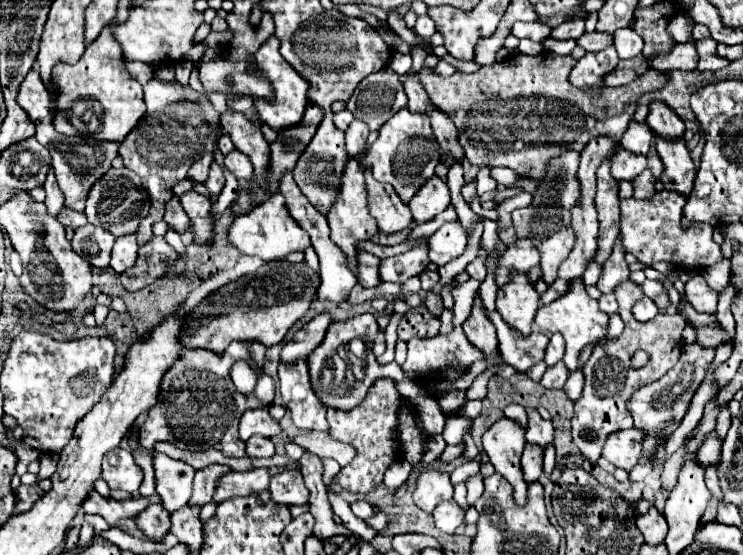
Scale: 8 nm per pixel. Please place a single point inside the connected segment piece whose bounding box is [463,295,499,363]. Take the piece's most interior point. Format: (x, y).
(480, 331)

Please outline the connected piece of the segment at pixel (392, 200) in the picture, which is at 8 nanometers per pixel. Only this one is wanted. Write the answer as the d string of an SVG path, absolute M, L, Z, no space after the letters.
M369 169L365 171L365 181L369 191L369 211L377 219L379 229L387 235L409 229L413 225L411 209L395 197L397 193L389 185L383 185L377 179L373 179Z

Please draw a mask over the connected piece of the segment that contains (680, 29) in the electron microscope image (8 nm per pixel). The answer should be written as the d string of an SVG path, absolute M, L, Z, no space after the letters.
M679 13L677 17L673 17L669 21L669 33L671 37L677 41L677 43L685 43L689 37L691 37L691 31L693 31L693 21L689 15L683 15Z

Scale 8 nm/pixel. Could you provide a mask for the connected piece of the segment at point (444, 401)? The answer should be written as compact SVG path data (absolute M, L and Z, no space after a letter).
M447 393L447 395L439 395L437 399L439 399L439 403L441 403L441 409L443 409L445 413L451 413L453 409L457 411L459 407L463 407L463 405L467 403L467 399L465 399L465 393Z

